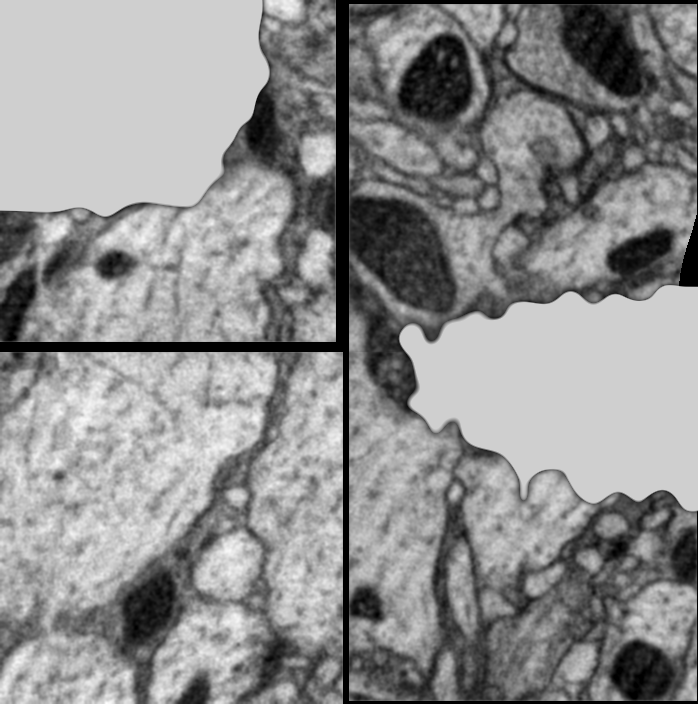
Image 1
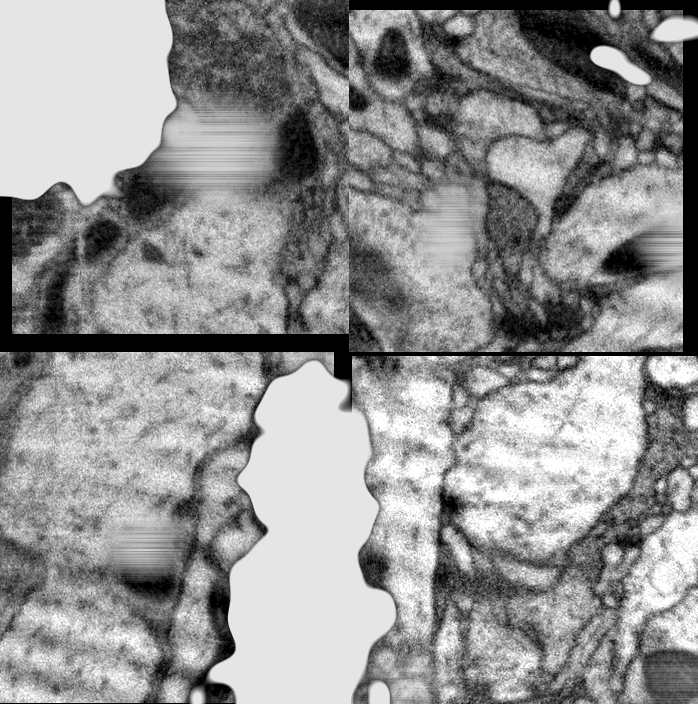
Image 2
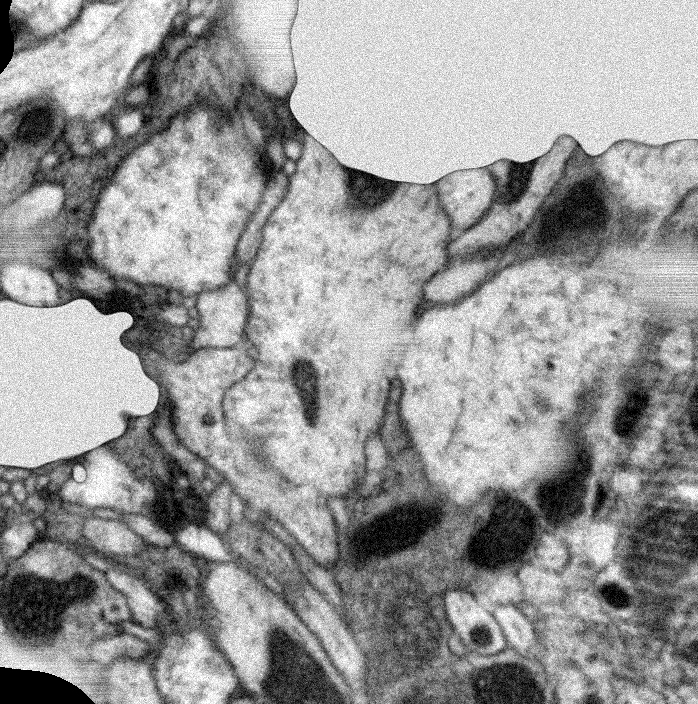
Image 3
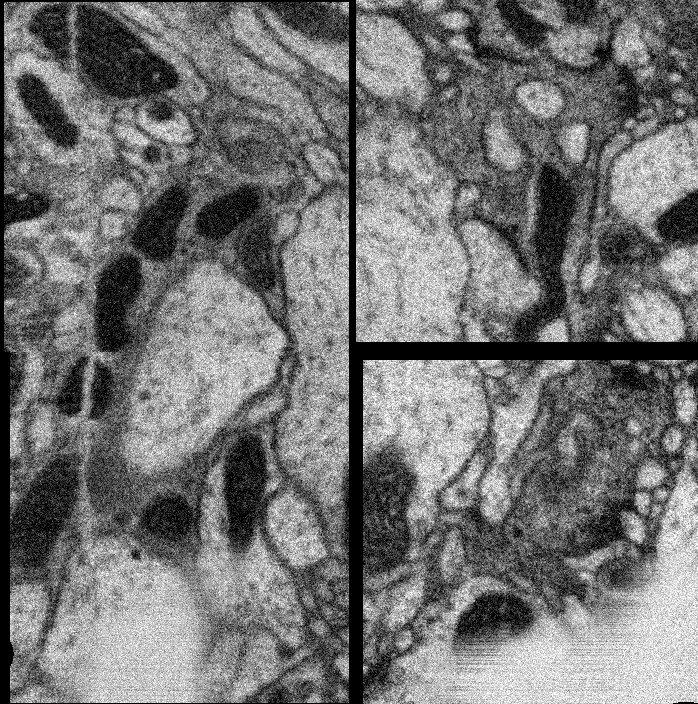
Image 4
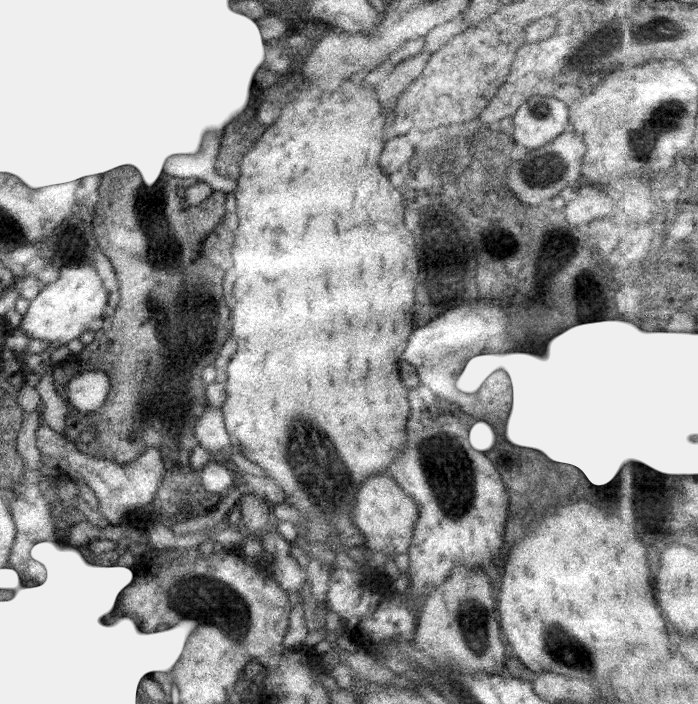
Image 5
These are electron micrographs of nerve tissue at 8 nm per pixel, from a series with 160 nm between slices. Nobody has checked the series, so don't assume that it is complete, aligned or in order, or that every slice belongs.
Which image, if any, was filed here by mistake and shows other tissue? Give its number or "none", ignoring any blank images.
none

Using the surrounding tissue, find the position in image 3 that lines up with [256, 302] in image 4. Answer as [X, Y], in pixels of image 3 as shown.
[415, 406]

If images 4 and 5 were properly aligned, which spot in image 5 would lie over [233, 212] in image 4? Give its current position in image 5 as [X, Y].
[471, 225]

